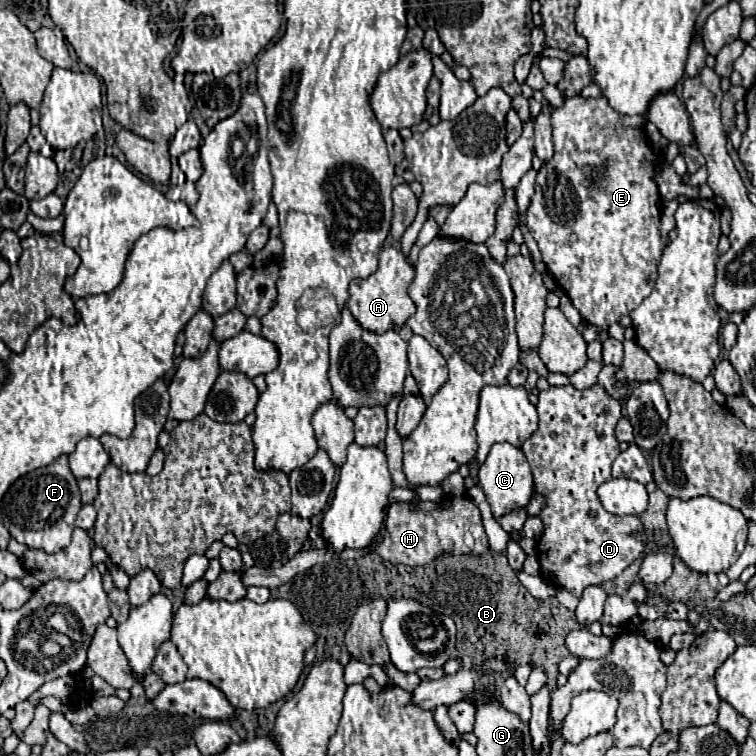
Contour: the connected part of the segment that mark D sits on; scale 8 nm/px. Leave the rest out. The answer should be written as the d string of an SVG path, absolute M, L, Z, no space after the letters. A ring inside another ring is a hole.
M552 386L546 392L538 394L538 430L522 444L522 452L526 454L536 492L546 496L546 504L540 512L544 522L544 534L538 540L538 560L542 568L542 576L558 586L572 592L576 598L582 596L586 586L604 584L614 580L628 568L640 554L644 552L644 542L636 538L636 532L642 532L642 522L638 516L614 516L604 510L598 500L598 486L612 478L610 466L618 456L618 440L614 436L614 428L622 418L622 406L616 398L612 398L602 386L592 386L588 390L576 390L574 386Z

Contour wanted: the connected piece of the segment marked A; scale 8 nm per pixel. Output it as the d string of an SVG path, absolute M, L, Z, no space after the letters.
M386 246L378 256L378 270L368 278L356 278L350 282L350 298L348 308L362 328L382 334L386 330L400 332L406 320L414 314L414 302L408 296L408 286L414 280L414 266L402 254L402 250L394 246Z

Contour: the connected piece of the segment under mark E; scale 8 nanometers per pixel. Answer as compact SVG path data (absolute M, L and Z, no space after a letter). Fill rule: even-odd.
M574 96L570 100L564 100L564 106L556 108L552 112L554 156L552 156L552 160L548 160L540 168L540 172L536 176L536 186L534 186L536 192L534 192L534 196L530 200L530 206L528 206L528 212L526 212L526 224L528 224L534 240L538 242L538 248L542 252L542 258L546 262L548 272L554 276L558 286L568 294L568 298L572 300L574 308L580 312L580 316L588 324L610 326L610 324L618 322L624 314L630 314L636 306L640 306L640 302L652 292L652 284L656 282L658 260L660 260L660 254L662 254L662 250L666 246L664 238L660 236L660 194L658 194L656 182L652 180L654 168L658 166L660 160L658 160L658 154L646 142L644 124L646 124L646 120L642 116L626 116L626 120L622 120L622 116L618 116L618 112L614 112L606 104L606 100L602 100L602 96L600 98L590 98L590 100Z

